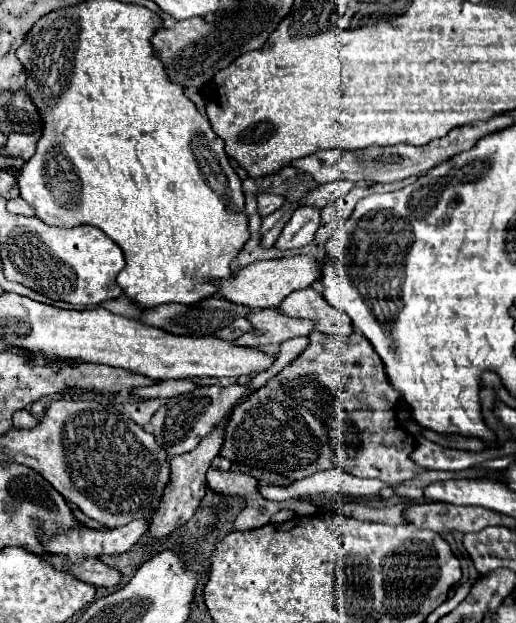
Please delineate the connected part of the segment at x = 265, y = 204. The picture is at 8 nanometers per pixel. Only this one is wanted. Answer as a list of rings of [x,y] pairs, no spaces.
[[[262,192],[256,198],[257,210],[260,216],[265,217],[284,204],[285,198],[281,195],[270,194]]]

